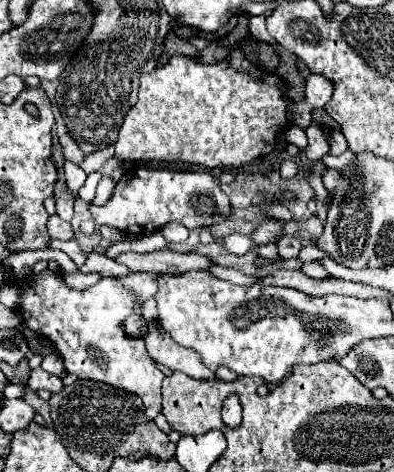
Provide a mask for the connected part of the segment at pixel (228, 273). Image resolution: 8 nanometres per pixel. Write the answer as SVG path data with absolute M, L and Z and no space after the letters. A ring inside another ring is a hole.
M213 266L209 268L209 272L213 272L217 278L221 280L227 280L227 282L233 282L233 284L243 284L243 286L251 286L253 282L257 282L257 278L253 276L247 276L239 270L233 270L233 268L223 268L223 266Z

